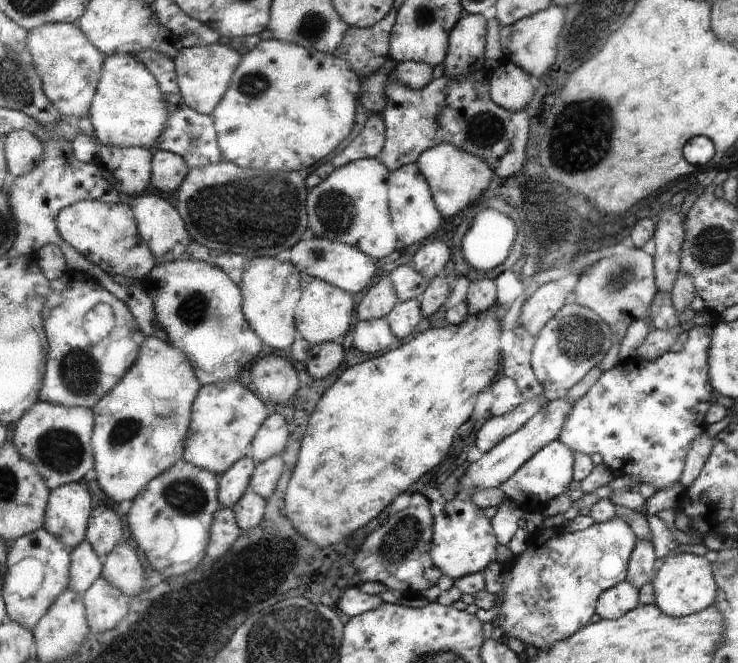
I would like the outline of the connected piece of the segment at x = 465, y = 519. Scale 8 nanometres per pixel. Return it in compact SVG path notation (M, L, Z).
M471 492L459 494L451 502L447 502L443 512L435 518L435 540L431 556L433 562L445 572L445 576L451 576L455 582L465 576L479 574L487 568L487 564L497 562L499 538L493 530L493 520L487 520L483 508L475 504Z

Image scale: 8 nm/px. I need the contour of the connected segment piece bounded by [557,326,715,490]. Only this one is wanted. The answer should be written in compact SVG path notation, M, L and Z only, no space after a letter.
M693 326L689 330L689 338L683 346L683 350L679 352L665 352L653 360L639 360L637 356L633 358L627 358L623 362L619 362L615 368L611 368L609 372L601 374L599 378L599 384L593 384L585 394L583 398L579 398L575 404L571 404L571 412L567 416L567 420L561 424L561 430L559 430L559 442L563 442L565 446L569 446L569 450L573 452L583 452L583 454L601 454L603 458L603 464L613 470L615 476L631 476L635 478L639 484L653 484L657 490L667 490L669 486L677 484L681 480L681 474L683 474L683 466L685 466L685 448L695 440L695 438L701 438L701 434L705 434L709 430L709 422L707 422L707 410L715 404L713 400L713 386L711 386L711 376L709 376L709 356L707 356L707 350L709 350L709 344L711 344L711 328L709 326Z

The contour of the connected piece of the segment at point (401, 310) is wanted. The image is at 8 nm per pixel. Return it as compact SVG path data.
M421 298L409 300L409 302L399 302L387 320L393 328L393 334L397 334L399 338L407 338L409 334L413 334L413 330L423 328L425 318L423 318Z

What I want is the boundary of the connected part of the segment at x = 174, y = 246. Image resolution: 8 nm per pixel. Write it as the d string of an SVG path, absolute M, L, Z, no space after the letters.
M141 194L137 198L131 198L129 204L133 206L133 212L135 212L141 236L149 244L149 248L155 254L159 264L177 262L181 256L187 254L187 248L193 242L193 236L187 230L185 218L181 216L181 212L173 204L169 204L165 198L161 198L157 194Z

